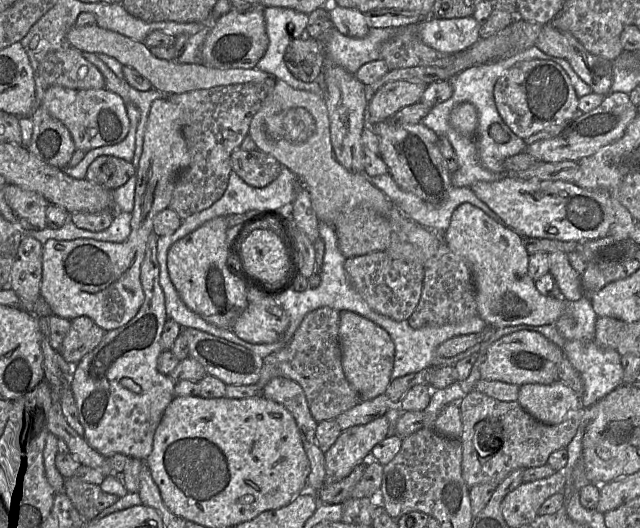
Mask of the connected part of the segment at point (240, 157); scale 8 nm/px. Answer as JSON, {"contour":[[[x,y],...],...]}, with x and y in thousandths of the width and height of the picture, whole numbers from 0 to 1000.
{"contour":[[[375,278],[361,292],[363,322],[389,350],[409,356],[438,330],[441,313],[427,295],[408,284],[380,284]]]}

